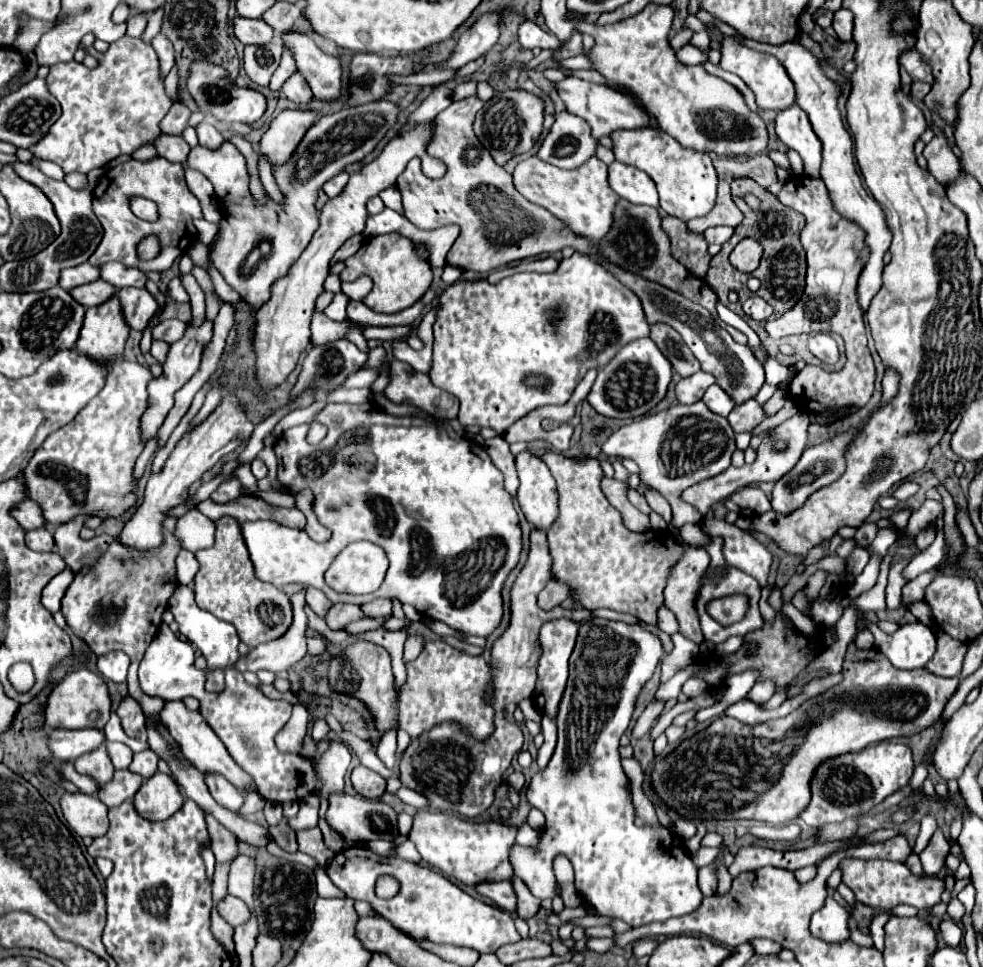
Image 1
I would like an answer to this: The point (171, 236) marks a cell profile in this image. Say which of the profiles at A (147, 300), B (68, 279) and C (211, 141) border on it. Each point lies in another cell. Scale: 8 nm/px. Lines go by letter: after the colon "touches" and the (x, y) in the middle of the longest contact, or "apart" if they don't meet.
A: apart
B: touches (92, 264)
C: apart

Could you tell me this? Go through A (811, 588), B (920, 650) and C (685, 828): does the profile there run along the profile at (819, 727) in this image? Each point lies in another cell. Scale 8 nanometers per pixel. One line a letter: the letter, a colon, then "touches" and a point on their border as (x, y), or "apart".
A: apart
B: touches (894, 665)
C: touches (685, 817)

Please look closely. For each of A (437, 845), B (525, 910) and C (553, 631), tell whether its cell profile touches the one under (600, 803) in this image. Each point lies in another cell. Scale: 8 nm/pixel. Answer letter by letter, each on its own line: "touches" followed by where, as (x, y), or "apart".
A: touches (509, 860)
B: touches (528, 888)
C: touches (567, 671)

